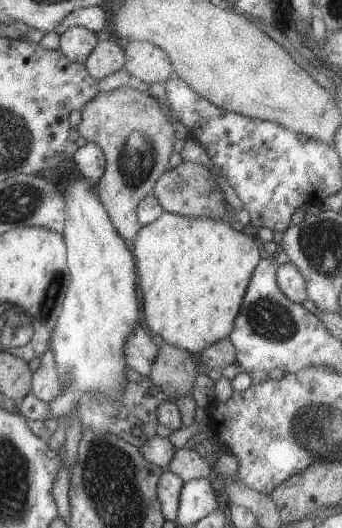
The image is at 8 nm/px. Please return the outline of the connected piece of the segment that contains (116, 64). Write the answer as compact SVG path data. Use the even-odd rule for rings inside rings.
M112 39L99 41L84 65L93 79L101 80L124 68L125 61L125 51Z

